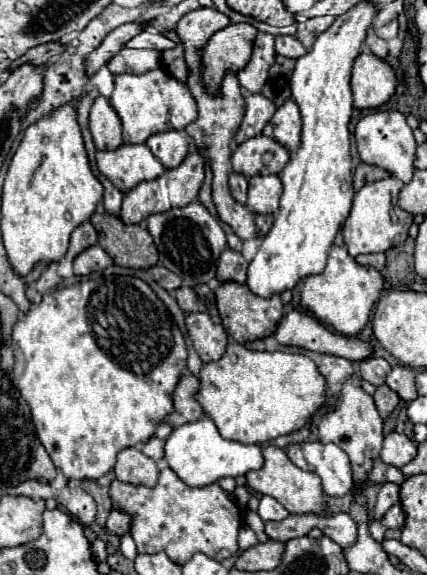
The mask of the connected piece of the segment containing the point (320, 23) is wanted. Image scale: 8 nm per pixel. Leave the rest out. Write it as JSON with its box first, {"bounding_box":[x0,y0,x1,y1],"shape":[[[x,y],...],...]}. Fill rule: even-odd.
{"bounding_box":[297,17,335,49],"shape":[[[331,17],[307,19],[305,23],[299,23],[299,25],[297,25],[297,39],[303,43],[305,49],[309,49],[309,47],[315,43],[315,39],[317,39],[327,27],[331,27],[333,21],[335,21],[335,19],[331,19]]]}

